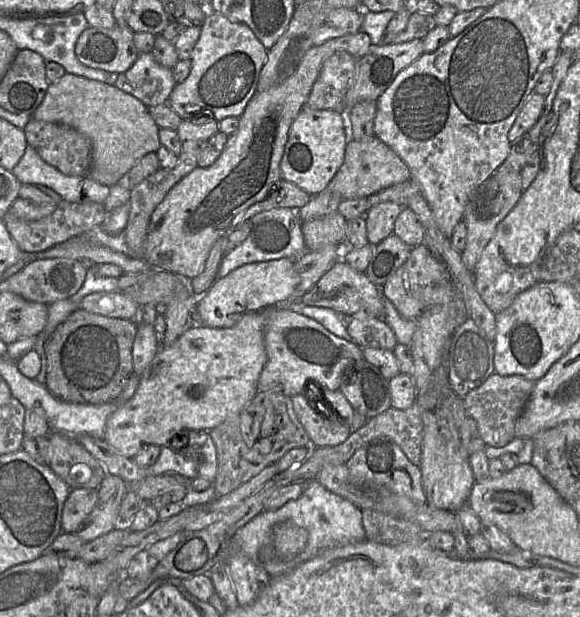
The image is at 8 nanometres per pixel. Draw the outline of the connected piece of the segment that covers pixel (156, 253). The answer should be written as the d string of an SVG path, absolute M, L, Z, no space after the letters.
M359 31L312 46L290 77L268 91L256 93L239 117L238 129L229 136L216 161L209 167L196 167L176 183L156 207L151 215L142 260L152 265L153 268L166 270L176 275L191 279L198 276L205 266L212 246L220 237L229 233L235 218L253 204L264 200L281 179L280 162L289 130L294 119L304 109L322 64L336 52L346 52L357 59L361 58L367 54L371 44L370 37L365 32Z

